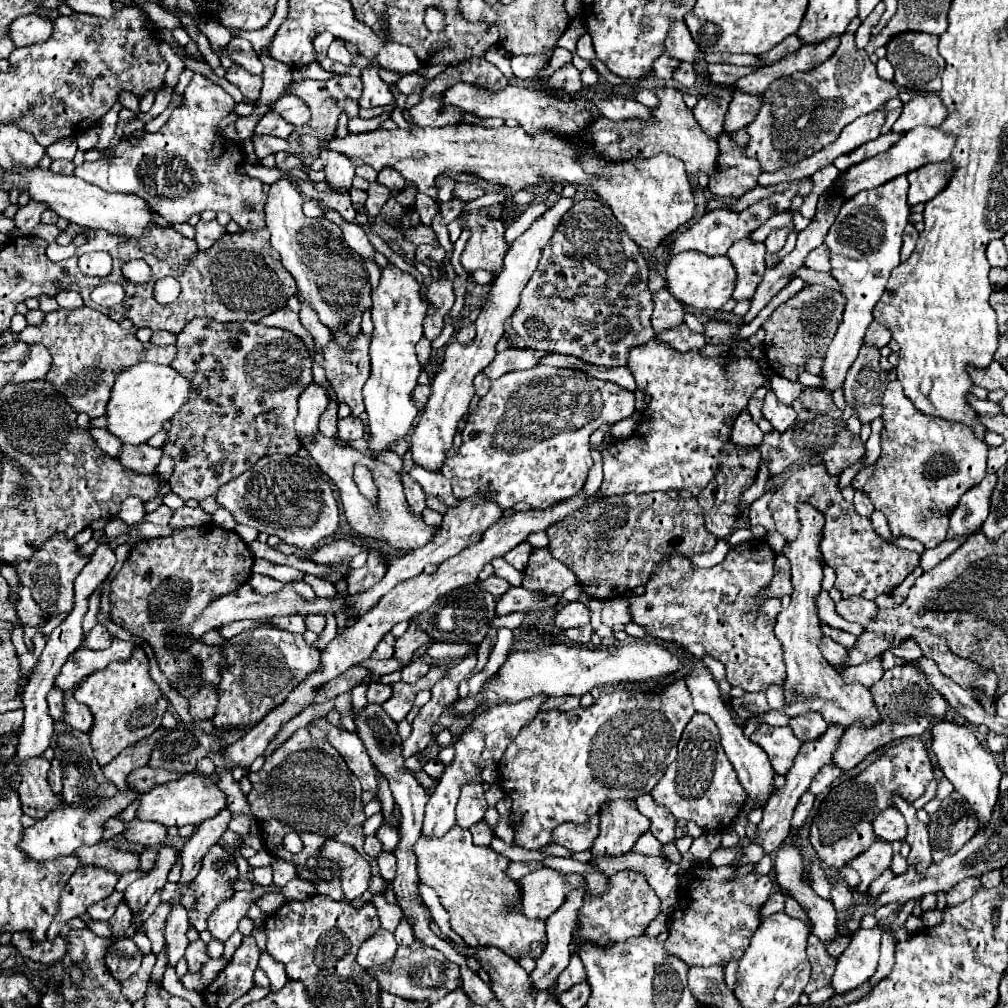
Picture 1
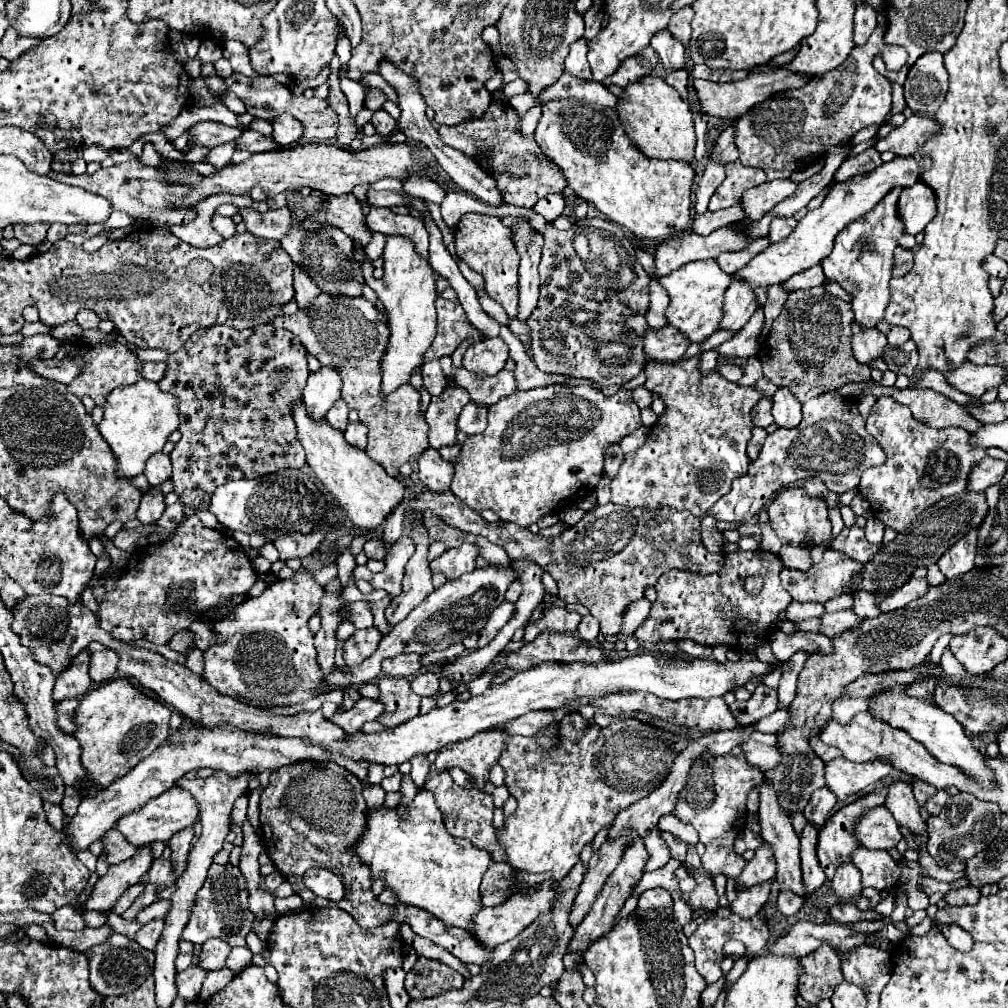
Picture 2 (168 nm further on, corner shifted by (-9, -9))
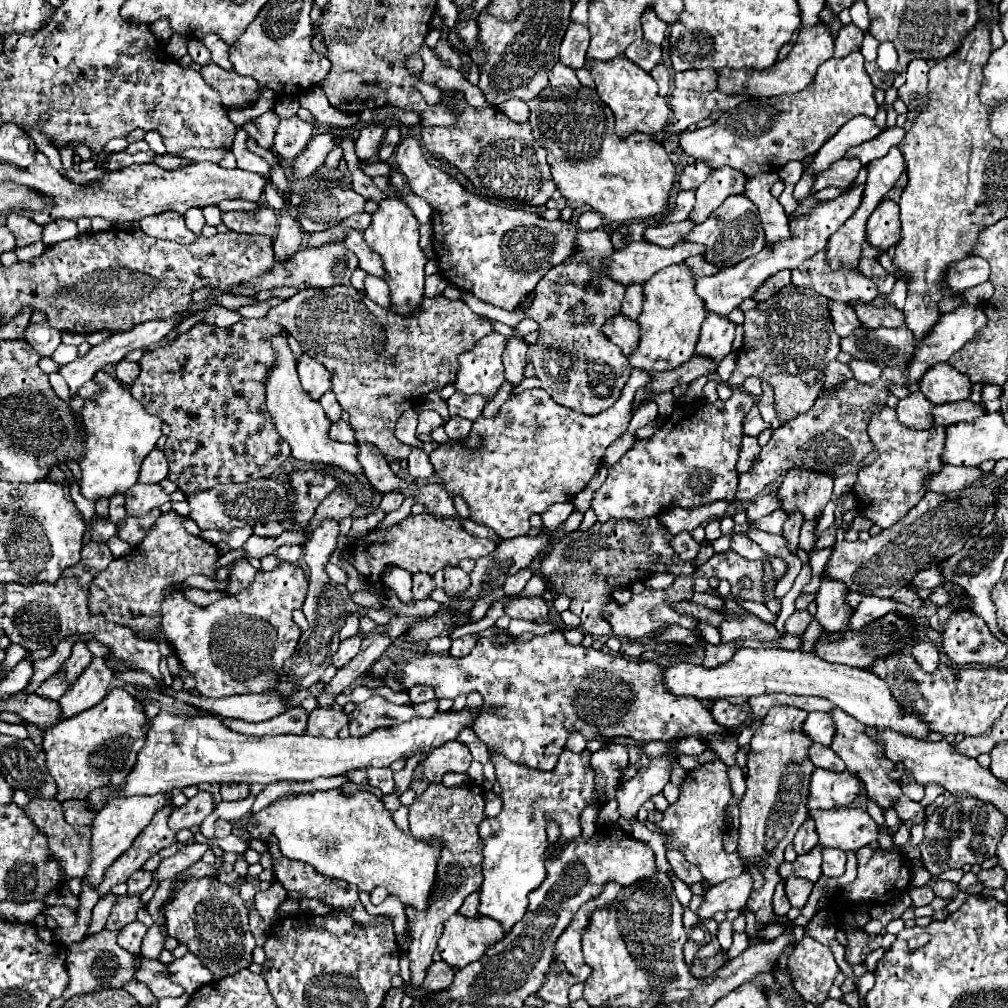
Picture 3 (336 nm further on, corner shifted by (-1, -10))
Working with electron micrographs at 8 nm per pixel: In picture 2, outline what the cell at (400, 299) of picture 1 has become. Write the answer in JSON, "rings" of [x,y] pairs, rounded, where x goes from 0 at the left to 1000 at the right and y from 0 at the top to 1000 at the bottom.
{"rings":[[[384,234],[384,242],[380,248],[382,274],[378,278],[370,276],[371,265],[369,259],[363,255],[361,245],[355,240],[351,241],[351,245],[361,255],[359,270],[362,280],[374,290],[386,315],[388,331],[386,331],[384,345],[378,353],[378,369],[380,369],[378,391],[384,393],[408,377],[412,365],[420,361],[420,351],[424,349],[424,345],[428,343],[432,335],[432,321],[434,321],[434,312],[432,312],[432,302],[430,302],[434,294],[432,276],[430,276],[430,268],[426,260],[418,256],[412,250],[410,242],[400,234]]]}

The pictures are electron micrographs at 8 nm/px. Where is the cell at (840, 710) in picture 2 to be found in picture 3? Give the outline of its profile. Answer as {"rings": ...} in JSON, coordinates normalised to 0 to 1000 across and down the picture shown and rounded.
{"rings":[[[803,707],[795,719],[797,727],[805,731],[807,737],[814,737],[818,741],[826,735],[826,715],[822,707]]]}

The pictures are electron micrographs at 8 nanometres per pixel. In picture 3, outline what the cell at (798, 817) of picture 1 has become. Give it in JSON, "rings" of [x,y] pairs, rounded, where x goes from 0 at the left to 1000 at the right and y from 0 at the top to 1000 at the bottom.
{"rings":[[[781,872],[779,874],[779,884],[781,884],[781,892],[785,894],[785,898],[787,900],[791,900],[791,902],[797,902],[797,898],[801,896],[801,890],[803,890],[803,886],[805,886],[805,882],[807,882],[807,876],[805,874],[799,874],[799,872]]]}

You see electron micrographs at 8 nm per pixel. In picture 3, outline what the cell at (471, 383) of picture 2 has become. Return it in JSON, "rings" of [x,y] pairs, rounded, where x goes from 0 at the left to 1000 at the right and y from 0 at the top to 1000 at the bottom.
{"rings":[[[455,388],[443,396],[445,412],[447,414],[459,414],[465,418],[471,418],[477,412],[481,400],[483,400],[483,396],[477,392],[461,392]]]}

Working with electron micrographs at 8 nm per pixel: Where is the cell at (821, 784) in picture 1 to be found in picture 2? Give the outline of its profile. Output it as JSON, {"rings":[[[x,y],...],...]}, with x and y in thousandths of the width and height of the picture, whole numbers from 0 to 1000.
{"rings":[[[813,782],[811,786],[807,786],[803,798],[799,800],[799,812],[803,815],[807,815],[811,821],[814,821],[820,813],[820,808],[824,806],[824,802],[830,798],[830,790],[826,790],[826,786],[822,786],[822,782]]]}

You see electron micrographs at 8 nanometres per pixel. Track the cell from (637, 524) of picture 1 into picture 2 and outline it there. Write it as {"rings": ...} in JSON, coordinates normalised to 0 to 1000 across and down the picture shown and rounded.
{"rings":[[[420,488],[410,498],[416,508],[428,506],[439,518],[459,528],[477,530],[485,538],[503,546],[507,556],[523,554],[533,558],[539,565],[547,567],[555,581],[555,593],[559,597],[570,597],[584,603],[584,607],[596,617],[596,629],[606,631],[616,627],[618,605],[634,595],[644,581],[650,581],[652,573],[662,565],[686,565],[693,569],[713,567],[719,552],[705,550],[695,540],[695,514],[686,508],[672,508],[670,504],[618,504],[608,498],[592,502],[582,508],[570,522],[561,524],[555,532],[543,536],[507,518],[485,520],[471,506],[457,500],[449,488]]]}

